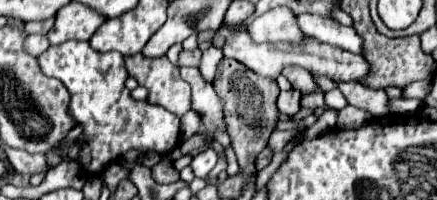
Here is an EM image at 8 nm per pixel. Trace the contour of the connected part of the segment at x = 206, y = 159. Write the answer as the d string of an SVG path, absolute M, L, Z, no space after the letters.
M206 149L202 151L200 155L196 155L192 161L190 161L190 167L192 167L192 173L200 179L208 179L208 173L214 169L218 157L212 149Z

